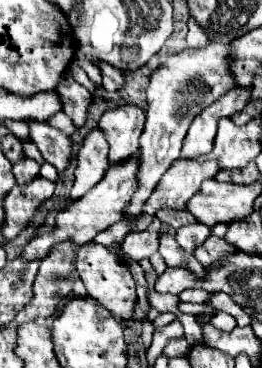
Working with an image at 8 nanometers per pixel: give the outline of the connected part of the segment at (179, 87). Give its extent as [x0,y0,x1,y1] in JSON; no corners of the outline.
[124,42,234,222]

